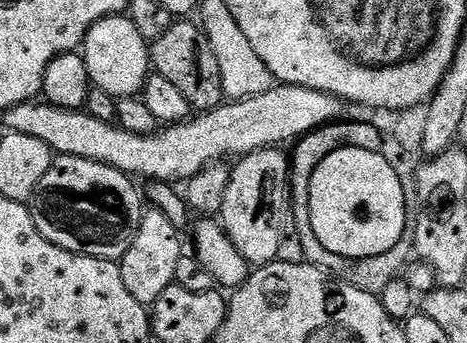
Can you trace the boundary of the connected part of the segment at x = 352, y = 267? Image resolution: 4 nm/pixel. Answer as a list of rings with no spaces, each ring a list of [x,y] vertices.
[[[391,133],[385,134],[383,139],[383,149],[381,155],[386,158],[390,164],[390,169],[394,170],[402,184],[402,191],[405,194],[406,202],[406,229],[403,230],[402,239],[397,245],[389,249],[386,253],[378,257],[368,257],[360,259],[344,258],[332,253],[322,245],[322,241],[315,236],[314,227],[310,223],[310,201],[296,201],[292,204],[290,212],[292,225],[296,227],[298,241],[292,240],[292,237],[286,237],[279,246],[277,262],[284,264],[300,264],[307,262],[313,267],[322,268],[327,274],[334,276],[340,282],[350,283],[355,288],[371,295],[380,295],[381,291],[390,285],[390,281],[399,278],[399,275],[407,268],[411,262],[415,251],[413,249],[415,242],[415,230],[418,229],[418,216],[421,205],[418,198],[417,169],[419,167],[418,159],[415,159],[413,153]]]

